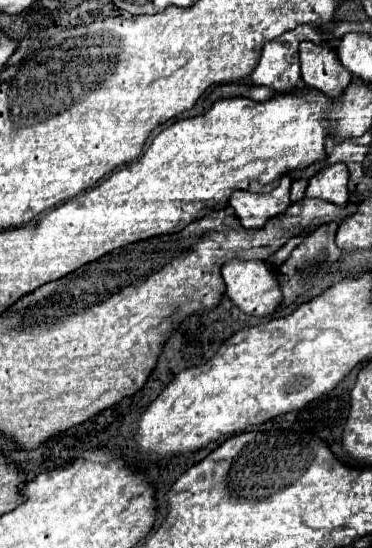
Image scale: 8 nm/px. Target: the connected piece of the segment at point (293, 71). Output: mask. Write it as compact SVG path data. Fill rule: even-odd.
M307 24L271 40L265 44L261 60L251 74L253 84L269 86L275 92L289 92L295 88L299 74L297 48L299 42L313 40L321 42L319 28L311 28Z

